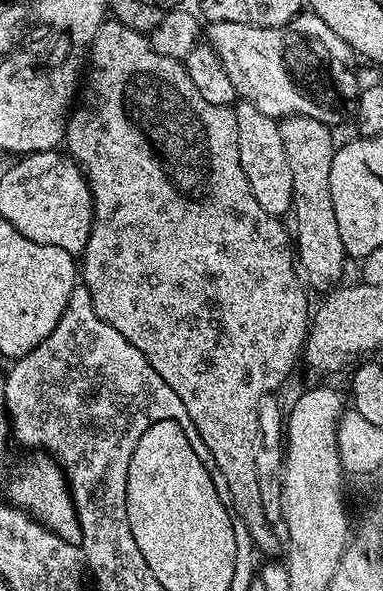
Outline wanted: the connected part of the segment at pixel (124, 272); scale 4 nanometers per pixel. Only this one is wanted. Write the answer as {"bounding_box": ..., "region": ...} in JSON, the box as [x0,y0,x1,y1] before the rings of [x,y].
{"bounding_box":[65,20,309,553],"region":[[[104,20],[89,51],[89,65],[85,70],[81,97],[67,119],[65,150],[74,158],[87,178],[91,203],[95,209],[89,240],[81,255],[81,282],[87,287],[97,316],[117,328],[117,332],[121,332],[121,336],[125,336],[125,340],[129,340],[133,348],[137,348],[147,357],[157,376],[161,376],[161,380],[165,380],[165,384],[169,384],[169,388],[173,388],[173,392],[181,396],[181,404],[185,404],[189,420],[193,420],[205,448],[213,452],[213,460],[217,460],[217,468],[221,468],[221,476],[225,476],[225,484],[229,488],[225,498],[232,515],[245,520],[245,528],[249,528],[249,536],[255,541],[256,551],[273,553],[278,546],[280,549],[281,542],[280,539],[279,542],[275,539],[275,530],[272,524],[267,522],[264,505],[261,504],[260,481],[257,478],[257,452],[260,448],[258,405],[263,396],[277,391],[275,389],[290,376],[291,369],[295,366],[295,358],[297,362],[302,355],[303,343],[307,341],[309,329],[309,306],[307,310],[304,283],[301,278],[299,283],[299,278],[295,275],[297,258],[293,253],[293,238],[288,227],[286,230],[276,215],[265,212],[265,208],[257,204],[249,188],[249,180],[245,180],[237,148],[237,120],[234,109],[231,106],[209,104],[209,100],[204,100],[201,92],[193,88],[193,80],[189,80],[186,65],[180,59],[161,56],[161,52],[152,48],[150,37],[146,33],[114,20]]]}

